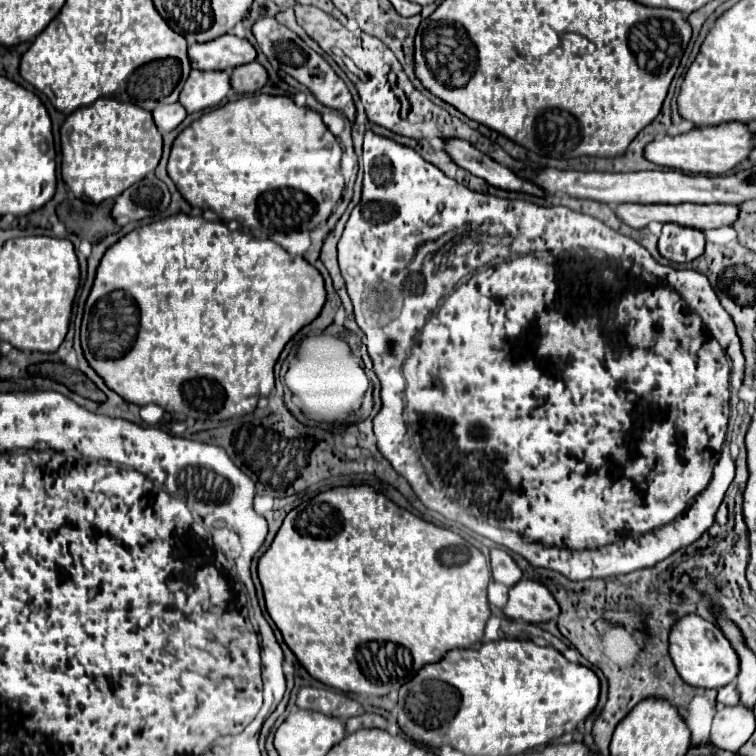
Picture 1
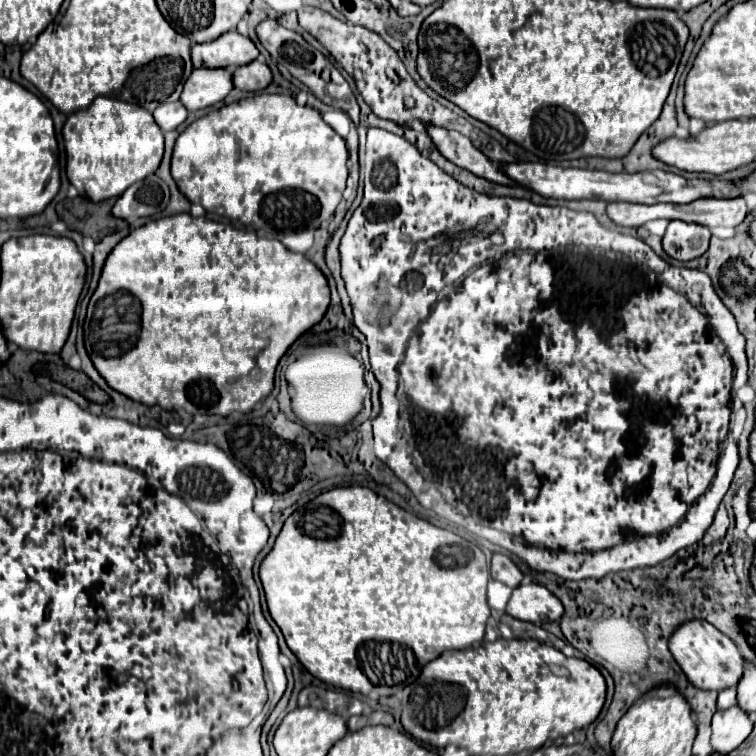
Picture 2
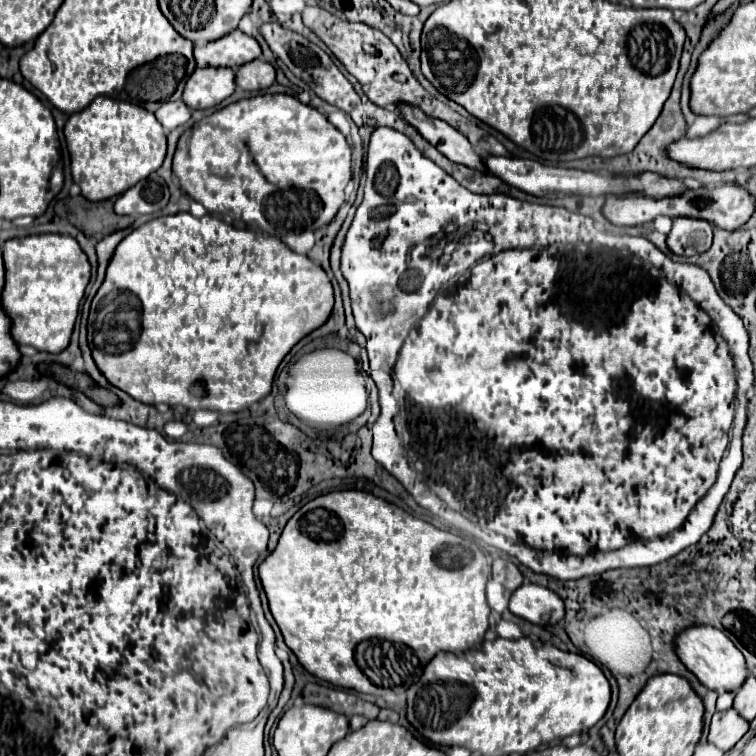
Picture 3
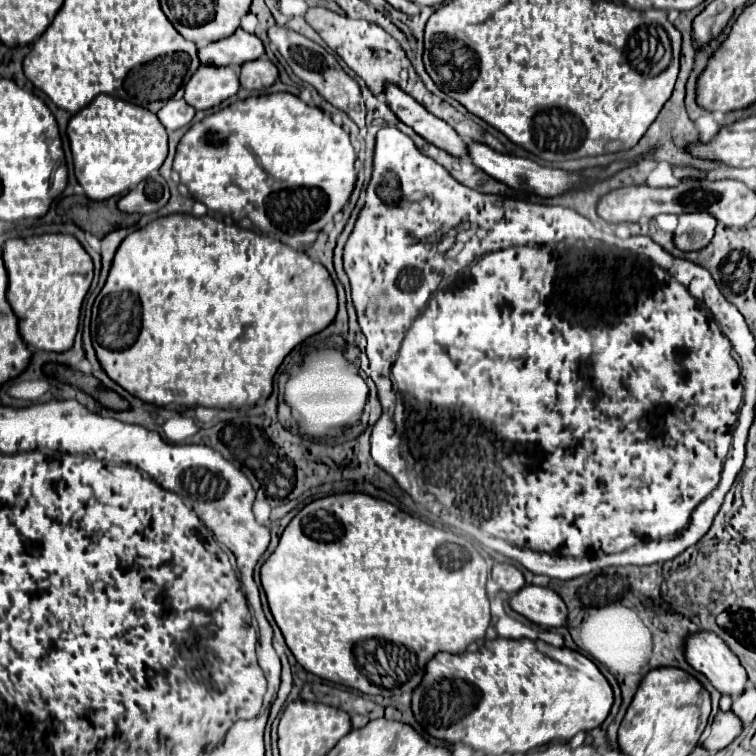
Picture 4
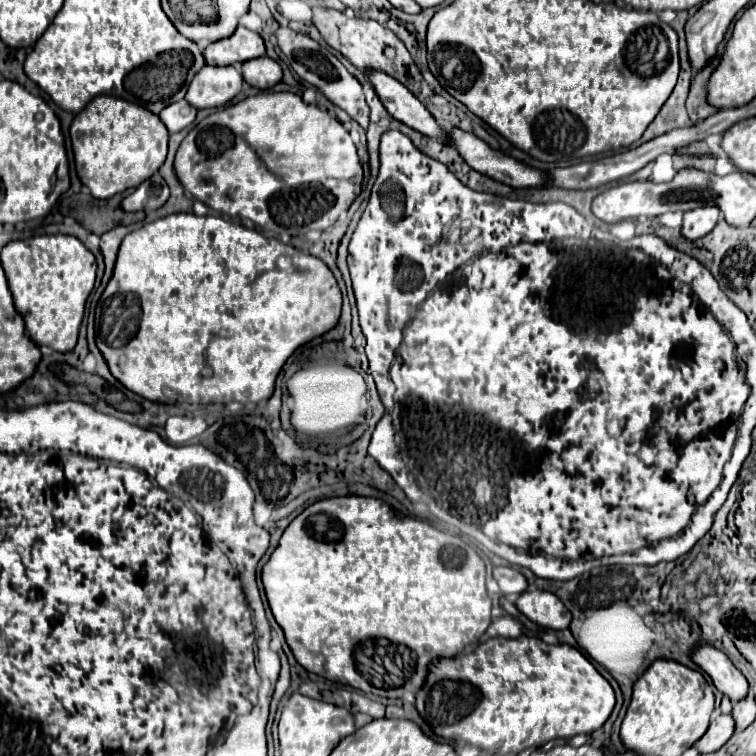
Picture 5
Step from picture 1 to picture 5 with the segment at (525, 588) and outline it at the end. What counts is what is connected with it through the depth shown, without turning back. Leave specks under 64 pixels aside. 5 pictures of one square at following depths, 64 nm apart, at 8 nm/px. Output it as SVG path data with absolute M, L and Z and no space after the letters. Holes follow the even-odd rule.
M526 590L516 600L516 606L526 614L534 624L550 630L566 630L572 622L572 614L552 592Z

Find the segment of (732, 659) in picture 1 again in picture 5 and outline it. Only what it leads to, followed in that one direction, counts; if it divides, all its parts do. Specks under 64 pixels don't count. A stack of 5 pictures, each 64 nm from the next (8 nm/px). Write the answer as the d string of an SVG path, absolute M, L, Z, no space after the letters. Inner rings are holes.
M700 644L694 650L692 660L712 678L714 686L726 694L734 704L744 700L748 694L748 682L744 674L716 648L710 644Z

